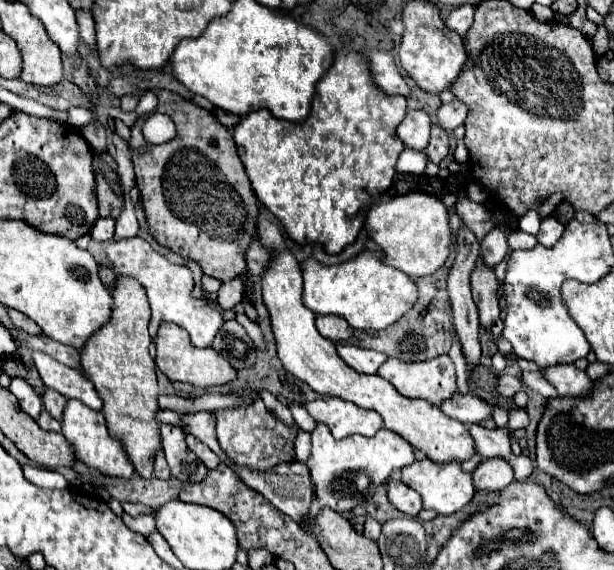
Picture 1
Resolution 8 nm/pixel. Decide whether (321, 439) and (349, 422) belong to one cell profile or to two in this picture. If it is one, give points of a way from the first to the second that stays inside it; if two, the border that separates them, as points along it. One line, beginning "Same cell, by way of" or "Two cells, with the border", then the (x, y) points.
Two cells, with the border (318, 423), (326, 424), (329, 427), (330, 433), (336, 439), (346, 438), (353, 434), (371, 437), (384, 427)

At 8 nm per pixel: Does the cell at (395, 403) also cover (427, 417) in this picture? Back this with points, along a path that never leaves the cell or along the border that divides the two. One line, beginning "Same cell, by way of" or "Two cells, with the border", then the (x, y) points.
Same cell, by way of (409, 417)

